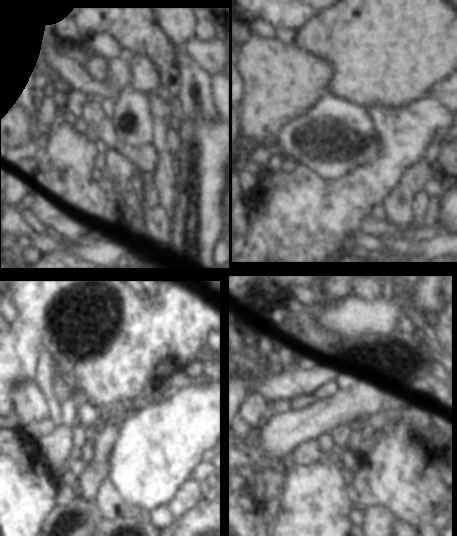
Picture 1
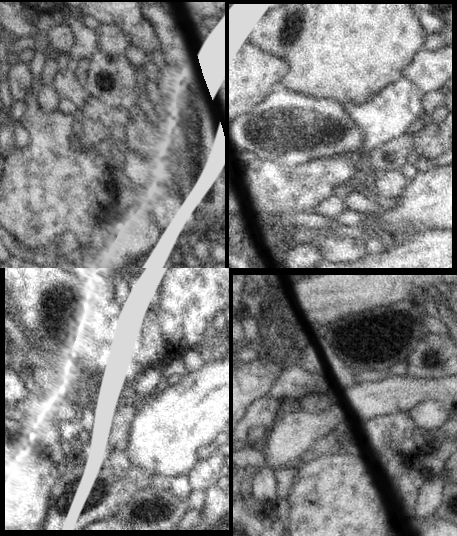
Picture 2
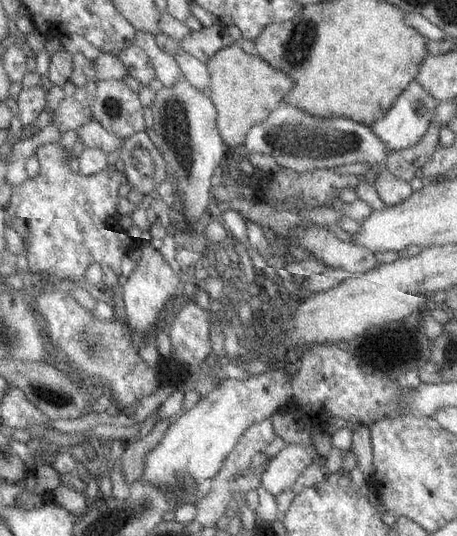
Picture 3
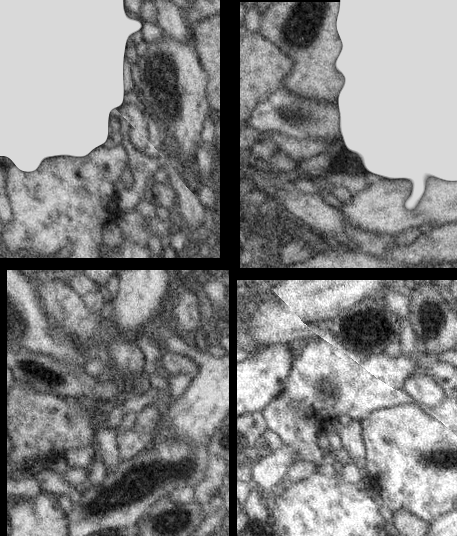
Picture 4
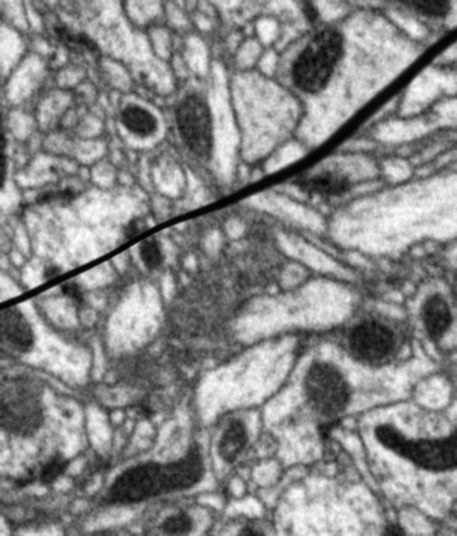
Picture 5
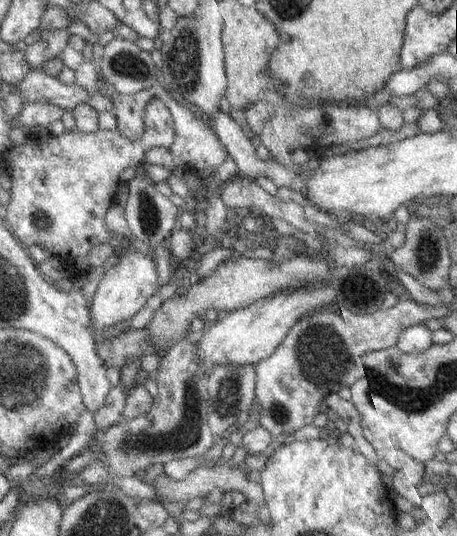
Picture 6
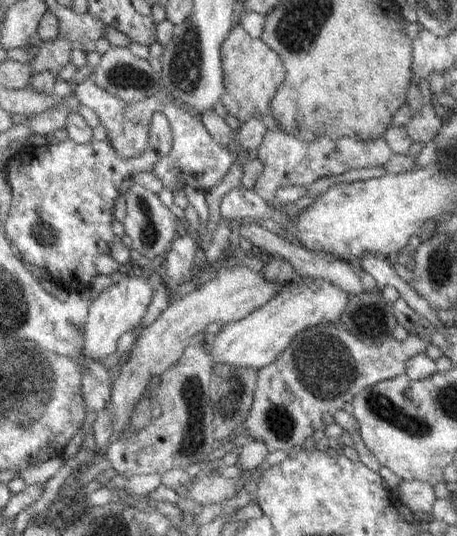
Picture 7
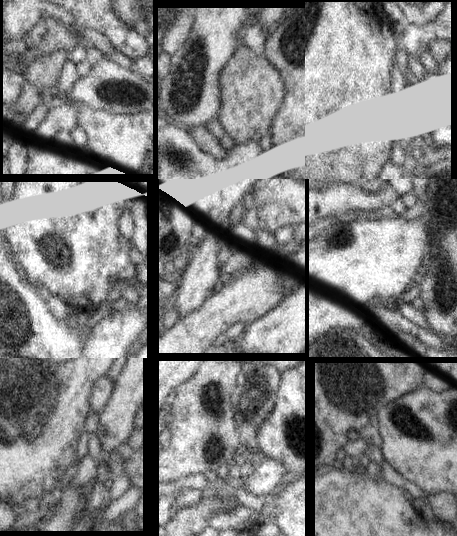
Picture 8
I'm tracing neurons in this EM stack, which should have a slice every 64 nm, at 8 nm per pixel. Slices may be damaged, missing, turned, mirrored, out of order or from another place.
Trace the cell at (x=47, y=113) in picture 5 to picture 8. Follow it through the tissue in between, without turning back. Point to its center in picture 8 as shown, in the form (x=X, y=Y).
(x=45, y=72)

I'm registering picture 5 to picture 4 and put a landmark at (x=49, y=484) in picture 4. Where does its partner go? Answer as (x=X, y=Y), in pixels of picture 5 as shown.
(x=43, y=490)

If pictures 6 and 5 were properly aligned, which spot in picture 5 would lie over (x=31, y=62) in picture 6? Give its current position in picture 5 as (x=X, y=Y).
(x=43, y=118)

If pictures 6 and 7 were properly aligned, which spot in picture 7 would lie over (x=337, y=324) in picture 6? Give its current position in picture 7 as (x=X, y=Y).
(x=335, y=333)

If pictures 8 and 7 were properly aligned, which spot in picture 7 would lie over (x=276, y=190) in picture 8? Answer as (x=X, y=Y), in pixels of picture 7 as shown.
(x=274, y=158)

